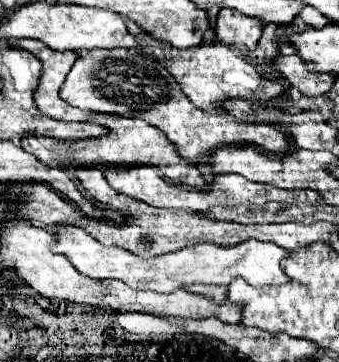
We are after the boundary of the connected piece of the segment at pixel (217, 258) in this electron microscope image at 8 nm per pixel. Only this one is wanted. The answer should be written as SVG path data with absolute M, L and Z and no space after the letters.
M67 226L65 232L57 232L55 238L57 238L57 244L51 250L67 256L69 262L83 276L93 278L93 280L115 278L115 280L125 282L129 288L137 288L137 290L173 292L177 288L187 288L191 284L229 286L231 280L237 276L245 278L251 286L257 286L257 288L287 282L287 274L281 270L279 262L281 262L281 258L289 256L289 252L271 244L271 242L247 240L243 244L237 244L235 248L219 248L215 244L195 244L195 246L185 246L177 252L169 252L163 256L141 258L141 256L135 256L123 248L97 244L95 238L87 236L77 226Z

